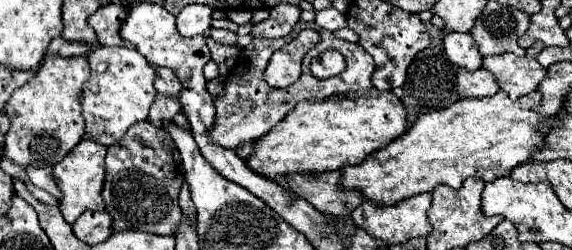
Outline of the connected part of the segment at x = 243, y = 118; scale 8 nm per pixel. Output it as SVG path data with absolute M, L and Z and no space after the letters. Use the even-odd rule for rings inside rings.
M298 21L292 29L290 35L282 37L282 39L252 39L248 49L244 49L242 59L234 65L234 69L228 71L228 75L222 79L224 89L222 95L218 99L214 99L214 107L216 107L216 119L214 119L214 127L210 129L210 143L218 143L220 147L226 149L234 149L238 147L238 143L246 143L246 141L254 141L258 137L262 137L264 133L268 133L276 123L280 123L284 119L286 113L290 113L290 109L294 109L294 105L298 101L304 99L324 99L330 95L338 95L338 93L346 93L346 91L360 91L360 89L370 89L370 77L374 71L374 59L358 45L358 43L348 43L344 39L334 37L334 33L324 31L324 39L306 53L304 63L302 63L302 75L296 83L284 87L284 89L274 89L264 81L264 69L272 57L274 51L278 51L280 47L284 47L286 43L290 43L302 29L316 25L314 21L306 23L306 21ZM326 49L334 49L340 51L346 59L346 69L340 75L328 77L328 79L316 79L310 73L310 61L326 51Z

